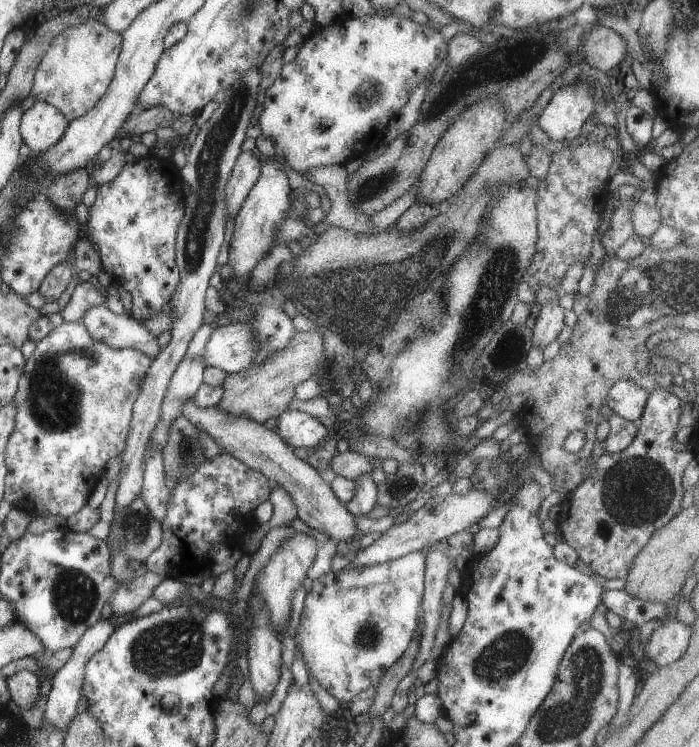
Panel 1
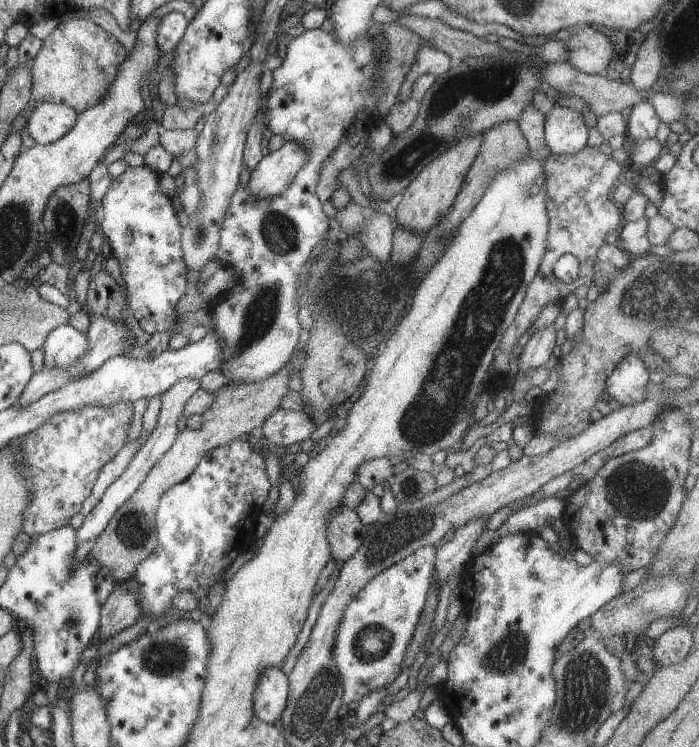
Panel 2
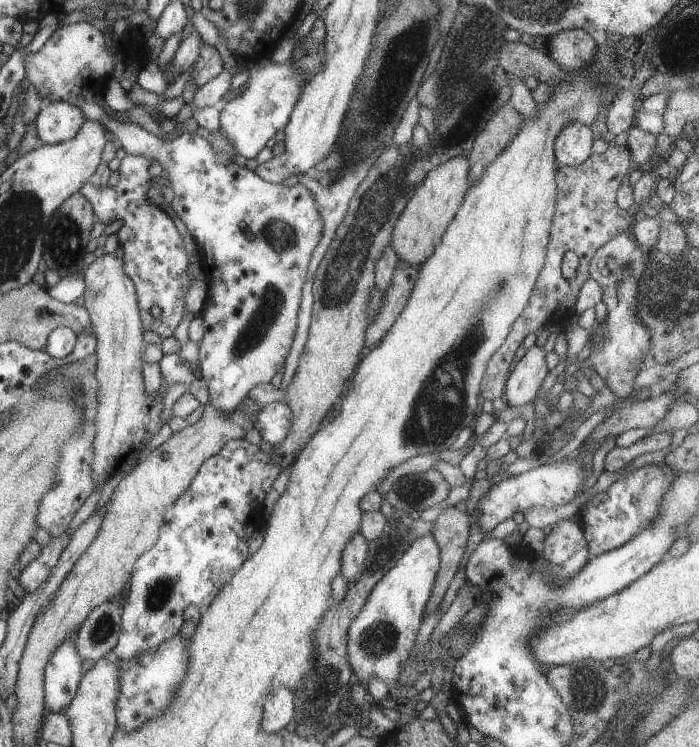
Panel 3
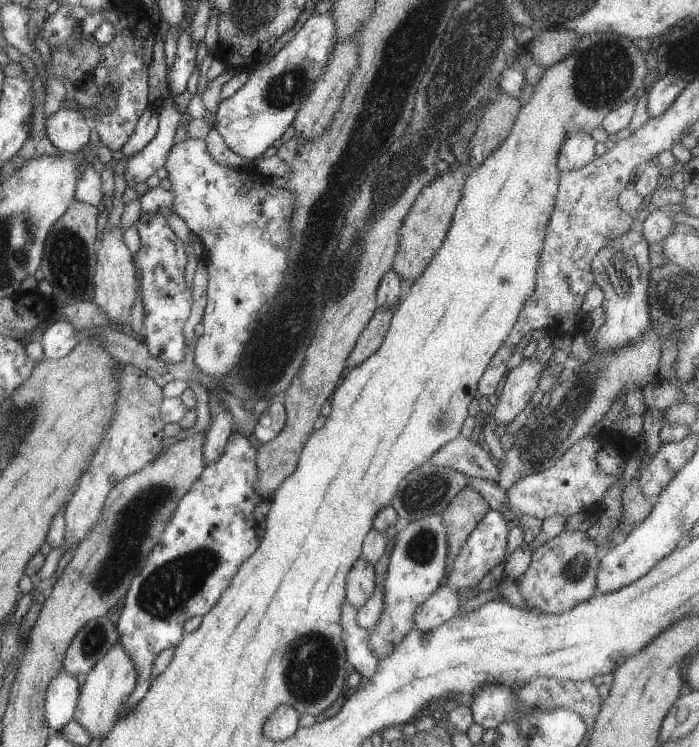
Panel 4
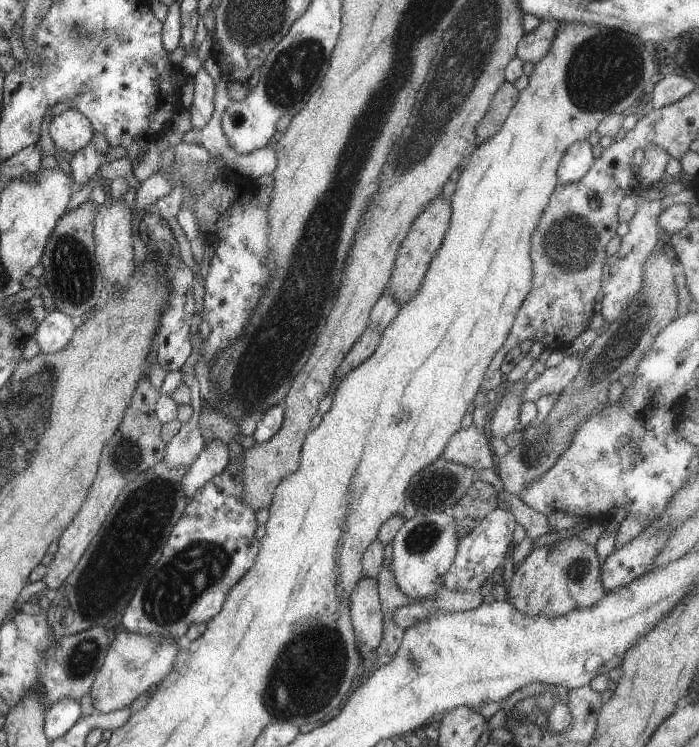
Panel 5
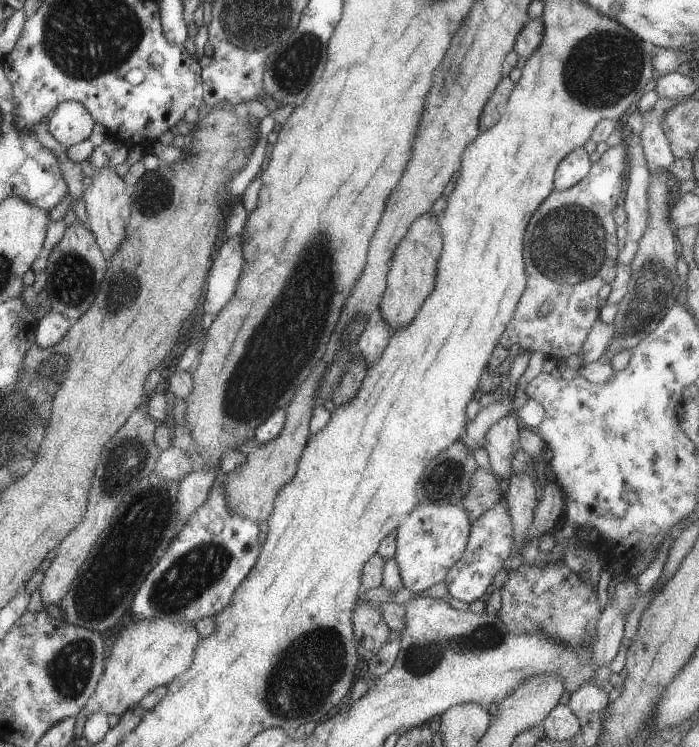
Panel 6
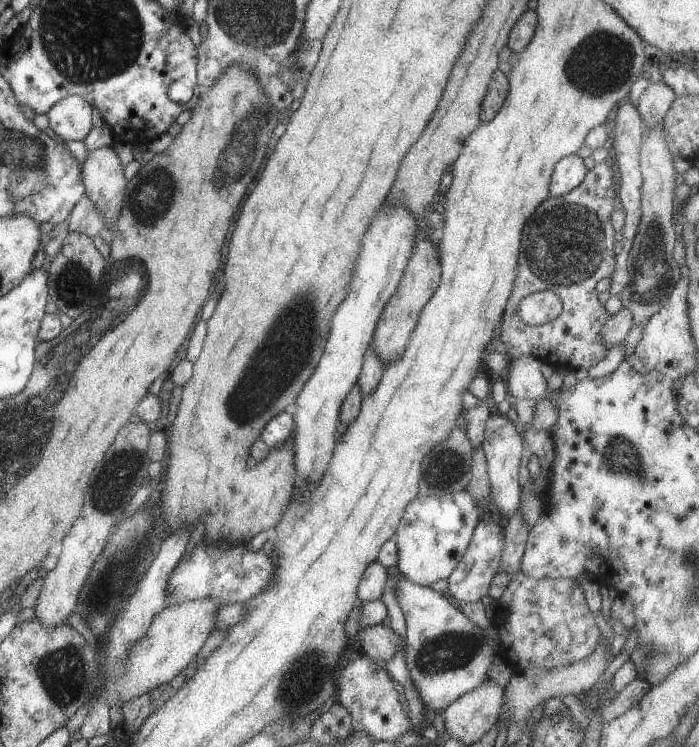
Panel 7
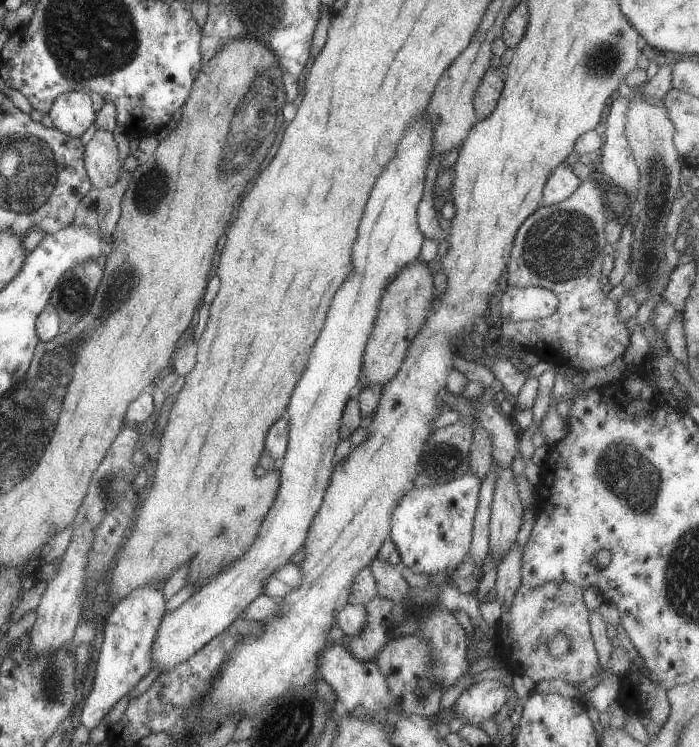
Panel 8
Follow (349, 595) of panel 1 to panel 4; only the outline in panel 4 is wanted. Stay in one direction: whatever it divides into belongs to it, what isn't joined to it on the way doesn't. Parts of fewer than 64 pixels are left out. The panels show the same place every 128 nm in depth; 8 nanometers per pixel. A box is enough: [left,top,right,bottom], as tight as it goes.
[365,515,447,660]

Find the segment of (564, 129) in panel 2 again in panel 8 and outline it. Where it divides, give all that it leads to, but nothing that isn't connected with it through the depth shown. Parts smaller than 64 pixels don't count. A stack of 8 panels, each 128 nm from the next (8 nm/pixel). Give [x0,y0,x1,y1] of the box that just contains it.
[541,161,581,206]

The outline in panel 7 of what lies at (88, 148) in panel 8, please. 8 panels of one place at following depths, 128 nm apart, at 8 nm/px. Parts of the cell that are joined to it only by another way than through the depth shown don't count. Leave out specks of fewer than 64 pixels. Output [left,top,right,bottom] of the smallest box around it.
[81,145,126,228]

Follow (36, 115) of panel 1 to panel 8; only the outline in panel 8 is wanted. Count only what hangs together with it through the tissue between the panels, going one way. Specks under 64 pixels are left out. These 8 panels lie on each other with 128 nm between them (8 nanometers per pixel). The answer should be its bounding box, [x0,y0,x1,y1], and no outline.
[48,91,96,138]

